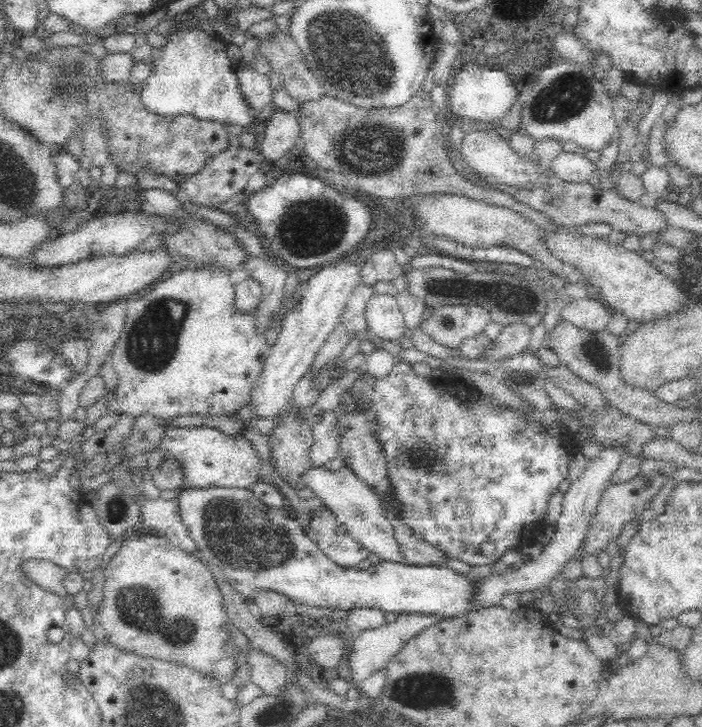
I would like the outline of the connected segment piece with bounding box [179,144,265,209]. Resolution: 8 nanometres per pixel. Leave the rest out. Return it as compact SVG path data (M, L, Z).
M229 144L224 150L218 150L216 154L206 158L198 172L194 172L182 180L179 196L183 202L216 209L222 202L233 200L233 197L238 195L241 190L244 191L248 180L255 172L263 170L264 164L264 158L258 148L248 149L241 145Z

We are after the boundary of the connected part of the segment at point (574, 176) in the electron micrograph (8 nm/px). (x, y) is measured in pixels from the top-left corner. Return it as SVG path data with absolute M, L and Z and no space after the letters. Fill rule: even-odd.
M581 151L560 152L548 164L552 173L560 181L588 182L598 173L596 164L581 154Z

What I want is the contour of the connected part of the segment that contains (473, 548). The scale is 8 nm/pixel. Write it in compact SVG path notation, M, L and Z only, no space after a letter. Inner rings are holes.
M397 359L394 363L394 366L392 366L392 368L390 369L390 372L388 372L388 374L386 374L386 376L383 376L382 378L374 378L373 376L370 376L370 374L368 374L366 370L363 370L361 376L356 376L354 384L350 386L350 389L347 390L346 394L348 395L348 397L350 397L350 406L353 406L353 408L355 408L355 410L352 412L357 412L357 414L363 414L363 416L367 416L367 418L369 418L371 422L375 422L375 424L377 424L377 430L375 431L375 440L377 440L380 452L383 455L387 473L387 483L386 486L384 486L386 492L384 492L384 494L386 495L386 498L388 498L388 500L390 500L390 502L396 507L398 518L407 526L407 528L412 532L412 535L415 538L426 542L426 544L430 544L430 546L432 546L433 548L436 548L438 551L443 552L444 556L446 557L454 558L456 560L462 560L470 566L480 566L482 564L493 564L504 554L505 551L508 551L513 547L517 547L519 545L528 547L531 546L534 541L538 541L540 534L542 534L542 530L544 530L546 526L550 526L550 522L544 520L544 516L547 511L547 503L552 494L558 491L558 486L560 486L560 483L567 478L568 462L566 456L568 449L563 446L562 442L560 442L559 444L559 442L554 438L545 438L545 436L543 436L543 428L541 428L540 426L530 426L529 428L529 426L527 426L527 424L523 422L523 417L525 416L525 414L528 414L528 412L534 410L533 407L529 410L525 410L525 412L520 414L511 411L510 409L505 409L504 407L497 408L493 407L492 405L484 405L480 401L480 393L471 391L468 387L462 387L461 389L458 389L454 385L449 386L448 390L446 390L445 385L442 385L440 386L440 388L438 388L438 386L434 386L434 384L431 384L428 379L419 377L416 373L412 372L411 365L409 363L404 360Z

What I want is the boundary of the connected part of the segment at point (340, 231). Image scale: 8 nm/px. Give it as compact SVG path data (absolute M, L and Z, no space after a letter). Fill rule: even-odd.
M292 170L278 176L272 184L268 183L261 190L247 194L245 204L239 209L239 213L254 229L265 251L268 251L278 262L288 262L296 269L332 262L350 250L361 248L370 228L368 210L352 196L344 198L342 194L332 190L332 186L326 186L326 183L316 176L304 172L298 174Z

